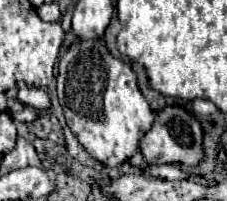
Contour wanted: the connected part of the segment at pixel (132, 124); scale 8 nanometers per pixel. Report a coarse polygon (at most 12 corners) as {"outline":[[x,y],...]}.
{"outline":[[105,39],[59,59],[69,129],[109,167],[125,163],[155,113]]}

